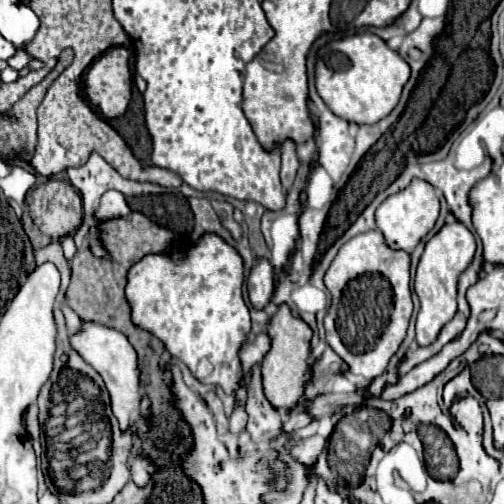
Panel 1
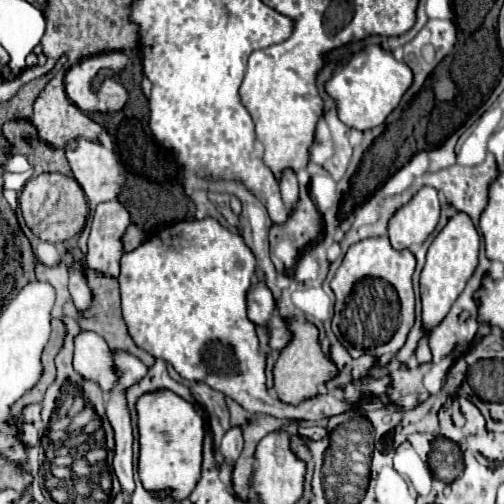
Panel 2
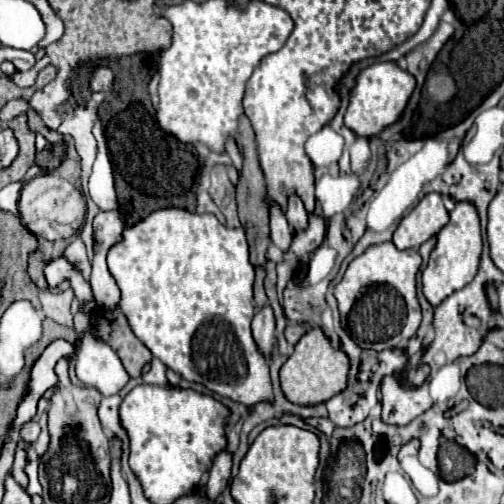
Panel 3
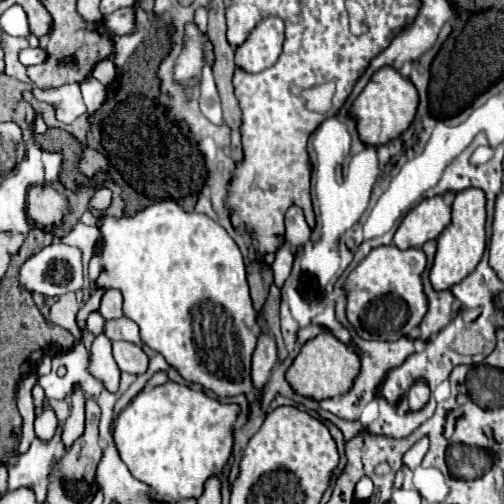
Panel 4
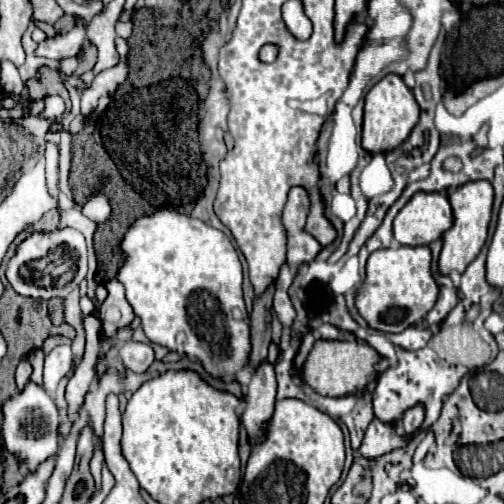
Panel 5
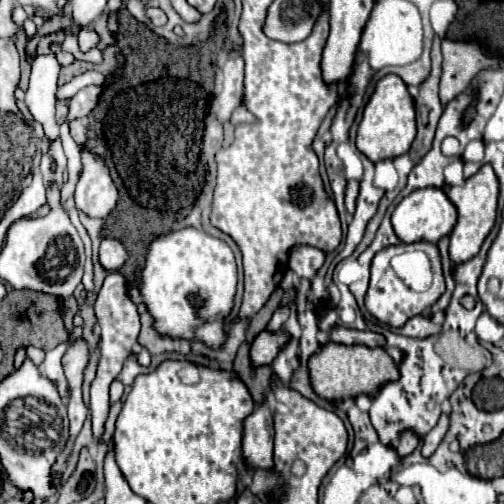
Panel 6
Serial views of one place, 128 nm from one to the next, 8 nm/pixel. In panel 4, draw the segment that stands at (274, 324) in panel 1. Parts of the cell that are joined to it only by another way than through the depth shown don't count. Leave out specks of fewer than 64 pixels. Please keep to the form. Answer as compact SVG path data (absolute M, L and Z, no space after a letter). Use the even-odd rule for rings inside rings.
M320 332L316 338L308 340L300 348L292 366L286 370L286 380L296 394L312 400L326 400L346 394L352 388L358 372L360 372L360 356L350 346L336 340L330 332Z

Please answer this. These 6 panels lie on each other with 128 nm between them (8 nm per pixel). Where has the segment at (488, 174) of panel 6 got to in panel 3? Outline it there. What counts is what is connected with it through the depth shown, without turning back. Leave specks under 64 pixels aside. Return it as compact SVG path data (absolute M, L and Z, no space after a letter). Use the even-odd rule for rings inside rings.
M458 202L456 208L450 212L448 224L436 234L436 246L430 254L428 266L422 272L422 292L426 300L436 308L446 300L452 292L464 288L478 272L480 252L482 252L482 230L478 212L470 202Z

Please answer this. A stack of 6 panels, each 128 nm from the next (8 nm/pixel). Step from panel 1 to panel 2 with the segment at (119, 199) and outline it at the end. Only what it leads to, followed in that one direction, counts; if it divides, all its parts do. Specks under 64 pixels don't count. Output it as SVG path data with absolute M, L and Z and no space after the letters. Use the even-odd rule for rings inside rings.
M110 200L96 206L88 236L86 264L106 276L120 274L122 234L130 226L130 214L122 202Z

